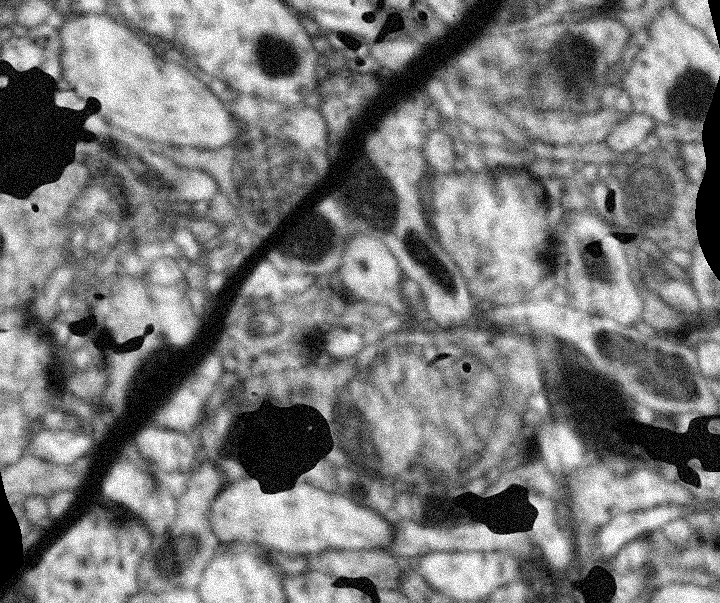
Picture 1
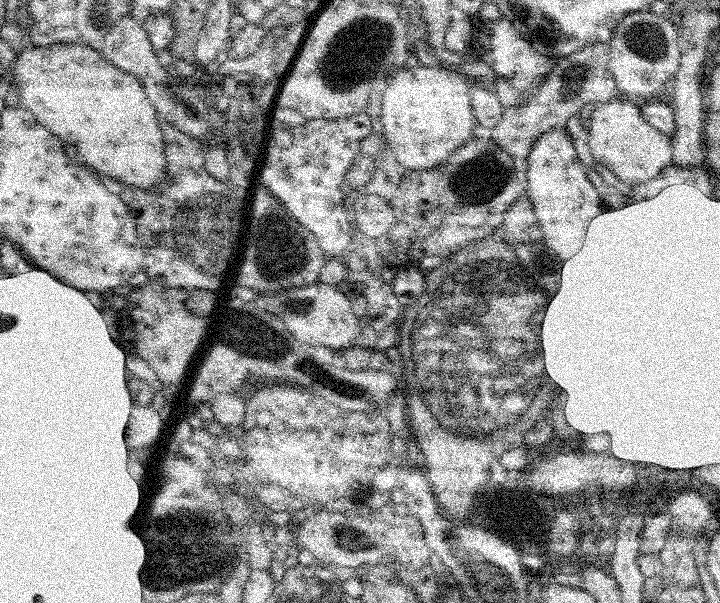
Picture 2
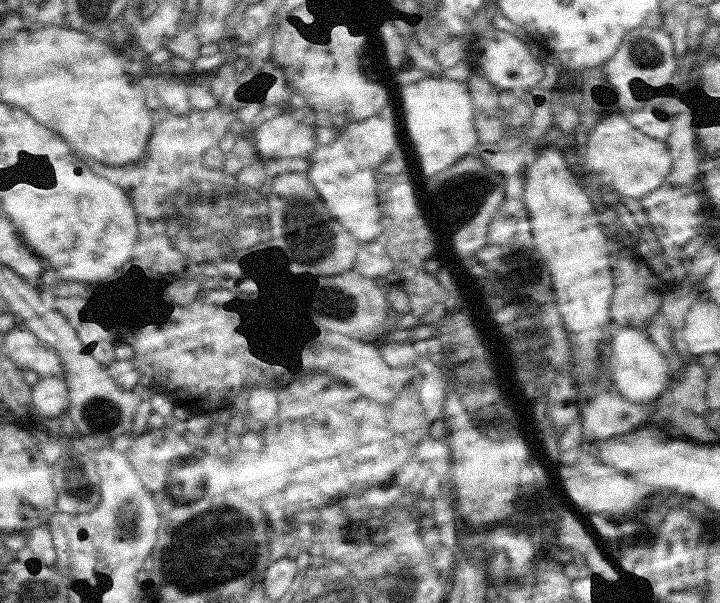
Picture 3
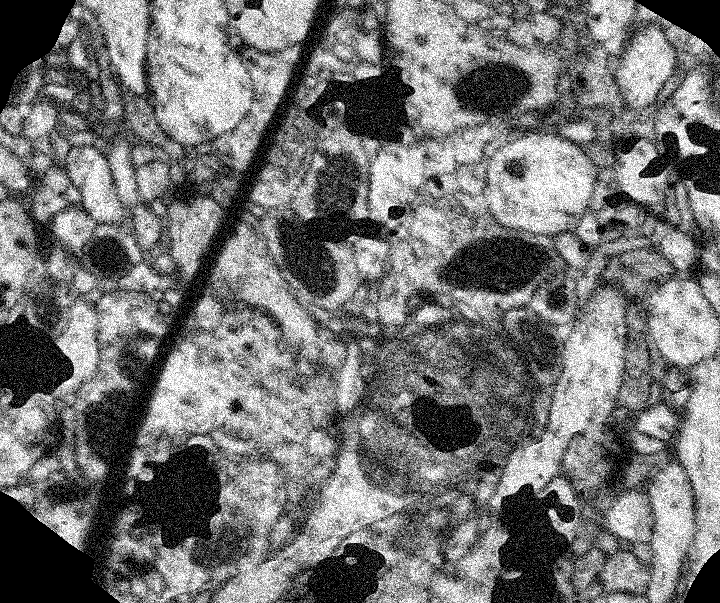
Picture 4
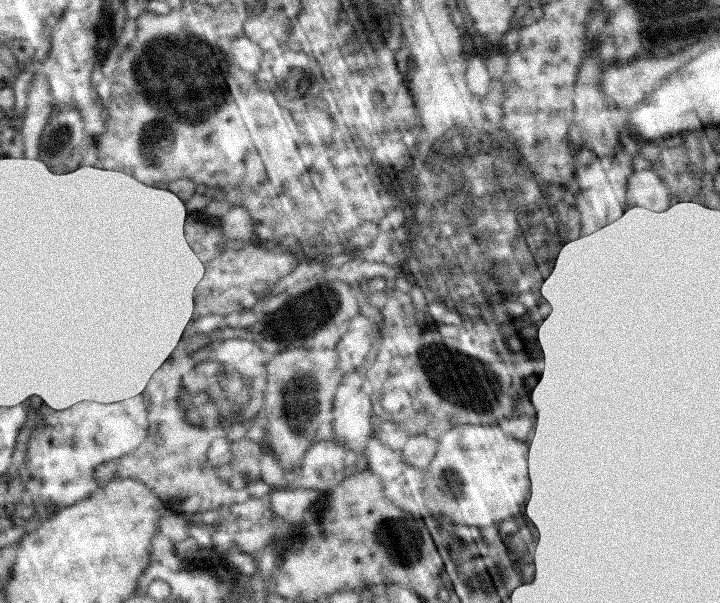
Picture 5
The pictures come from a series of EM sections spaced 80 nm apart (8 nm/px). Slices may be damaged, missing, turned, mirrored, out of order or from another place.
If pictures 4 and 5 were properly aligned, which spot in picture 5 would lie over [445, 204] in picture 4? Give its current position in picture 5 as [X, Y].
[401, 416]

